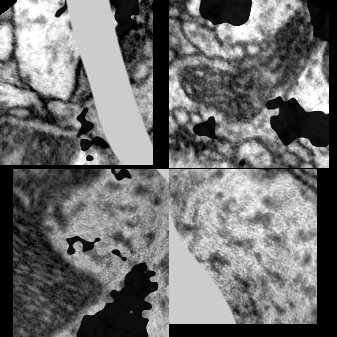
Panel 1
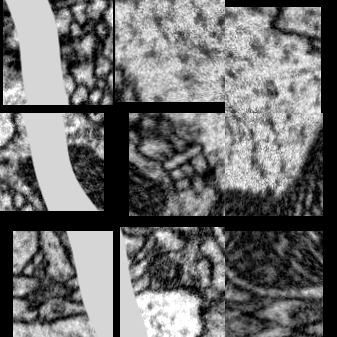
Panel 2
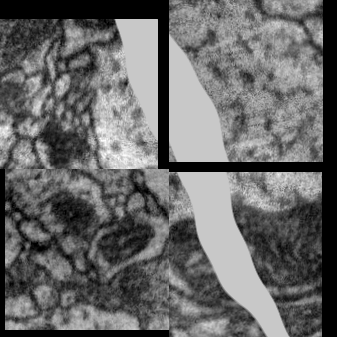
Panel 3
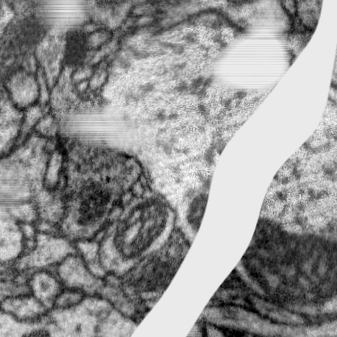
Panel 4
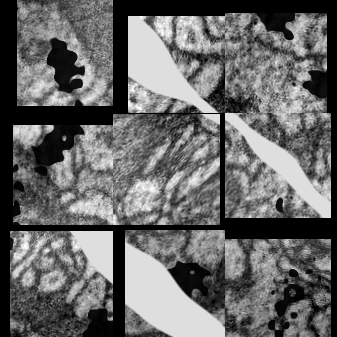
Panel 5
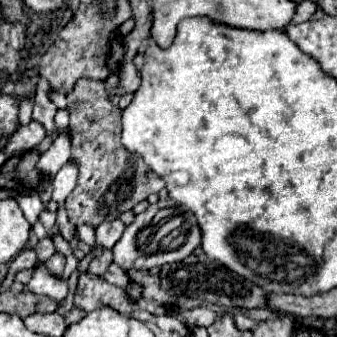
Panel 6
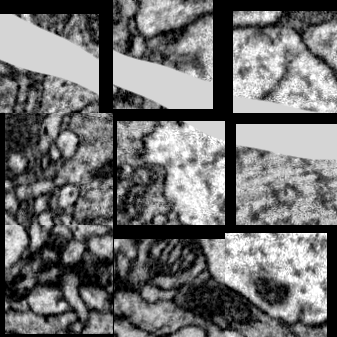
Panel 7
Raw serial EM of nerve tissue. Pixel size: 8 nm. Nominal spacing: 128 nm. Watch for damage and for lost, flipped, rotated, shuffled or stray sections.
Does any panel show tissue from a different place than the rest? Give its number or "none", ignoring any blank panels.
5

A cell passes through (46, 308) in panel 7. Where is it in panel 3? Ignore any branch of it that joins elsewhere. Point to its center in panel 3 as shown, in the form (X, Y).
(46, 296)

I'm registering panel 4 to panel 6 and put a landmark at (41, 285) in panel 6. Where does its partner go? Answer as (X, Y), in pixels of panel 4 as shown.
(28, 280)

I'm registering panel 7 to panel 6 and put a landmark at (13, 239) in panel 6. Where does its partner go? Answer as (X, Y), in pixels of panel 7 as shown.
(14, 250)

